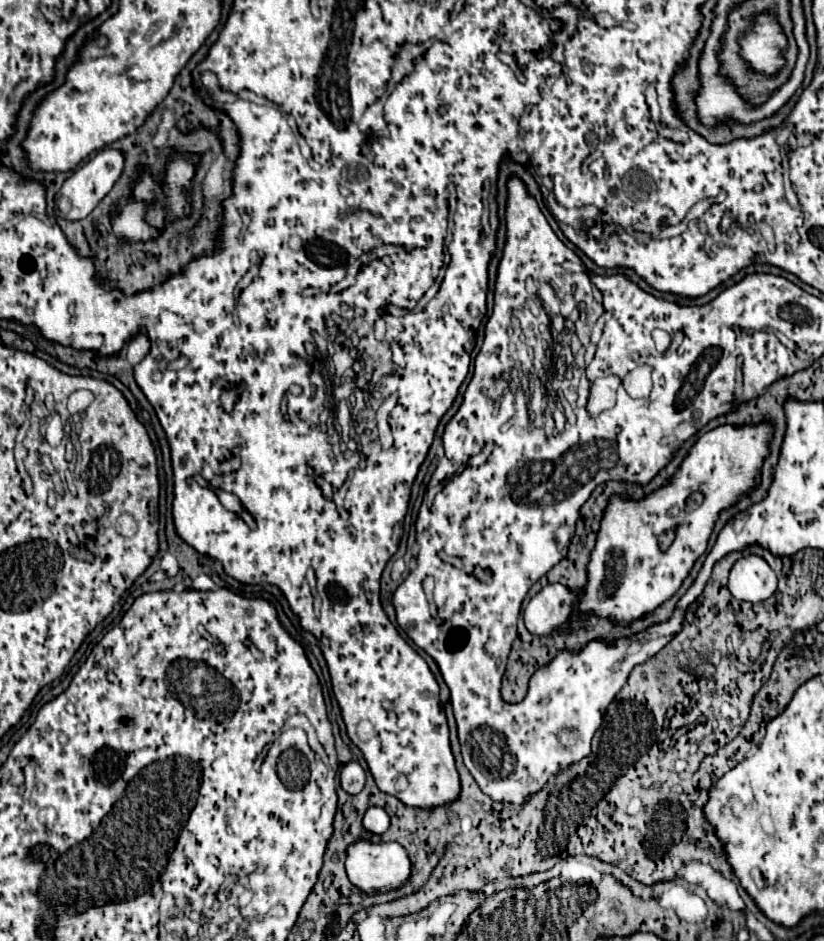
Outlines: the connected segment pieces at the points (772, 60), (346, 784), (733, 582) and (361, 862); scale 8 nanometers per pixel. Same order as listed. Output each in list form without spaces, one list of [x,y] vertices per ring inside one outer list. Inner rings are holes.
[[[761,15],[753,31],[741,39],[741,53],[751,63],[751,69],[775,73],[781,65],[781,49],[787,45],[785,35],[773,17]]]
[[[351,761],[343,767],[341,771],[341,787],[349,793],[349,795],[359,795],[365,787],[365,771],[361,769],[361,765],[357,761]]]
[[[761,557],[739,559],[729,575],[729,589],[737,599],[765,601],[777,590],[778,578]]]
[[[357,841],[355,845],[349,845],[347,849],[347,875],[349,881],[363,893],[373,895],[379,891],[393,891],[403,887],[411,877],[411,861],[407,857],[407,851],[399,843],[369,843],[369,841]]]

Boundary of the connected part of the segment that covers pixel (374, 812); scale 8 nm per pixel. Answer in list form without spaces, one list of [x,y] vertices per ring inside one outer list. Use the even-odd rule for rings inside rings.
[[[369,807],[363,817],[363,829],[375,835],[383,835],[391,825],[391,819],[383,807]]]

